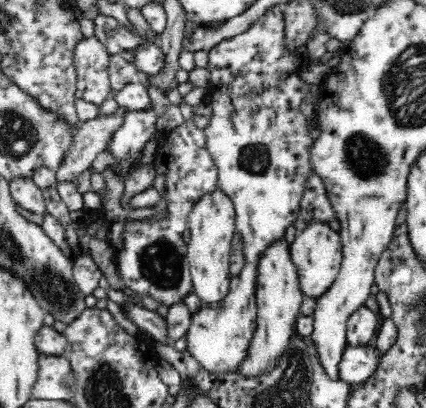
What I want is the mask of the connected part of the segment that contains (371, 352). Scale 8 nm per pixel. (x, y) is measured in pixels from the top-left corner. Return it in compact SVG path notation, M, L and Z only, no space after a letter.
M373 343L349 345L339 365L342 384L355 387L371 379L378 371L382 355L382 350Z

